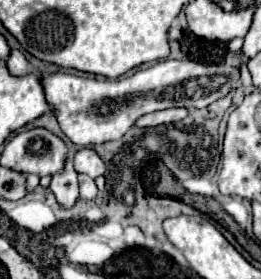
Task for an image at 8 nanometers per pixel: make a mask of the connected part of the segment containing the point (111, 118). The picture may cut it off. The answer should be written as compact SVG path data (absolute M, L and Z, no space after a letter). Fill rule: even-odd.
M164 59L120 79L82 79L66 73L42 75L46 99L58 117L64 135L80 147L94 147L120 139L138 117L170 107L208 107L240 83L240 69L206 65L192 59Z

